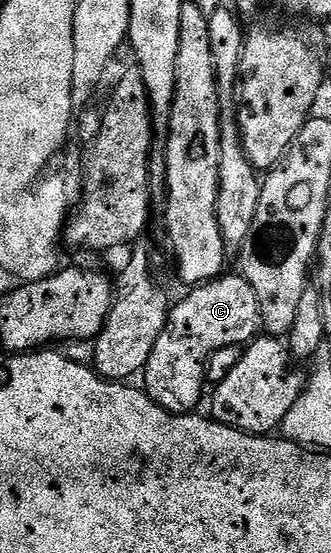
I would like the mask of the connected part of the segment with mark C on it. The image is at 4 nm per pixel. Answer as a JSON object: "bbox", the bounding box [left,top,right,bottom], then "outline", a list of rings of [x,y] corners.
{"bbox":[141,275,263,413],"outline":[[[220,275],[205,285],[196,285],[188,292],[191,293],[188,297],[176,300],[172,304],[171,314],[167,316],[165,331],[161,331],[157,343],[153,345],[153,355],[149,355],[149,363],[141,374],[141,385],[158,405],[165,407],[165,411],[195,413],[203,397],[203,385],[208,384],[207,364],[211,356],[221,351],[221,347],[243,347],[260,336],[263,320],[261,307],[257,303],[257,291],[253,291],[253,287],[249,287],[241,275],[227,276]]]}

